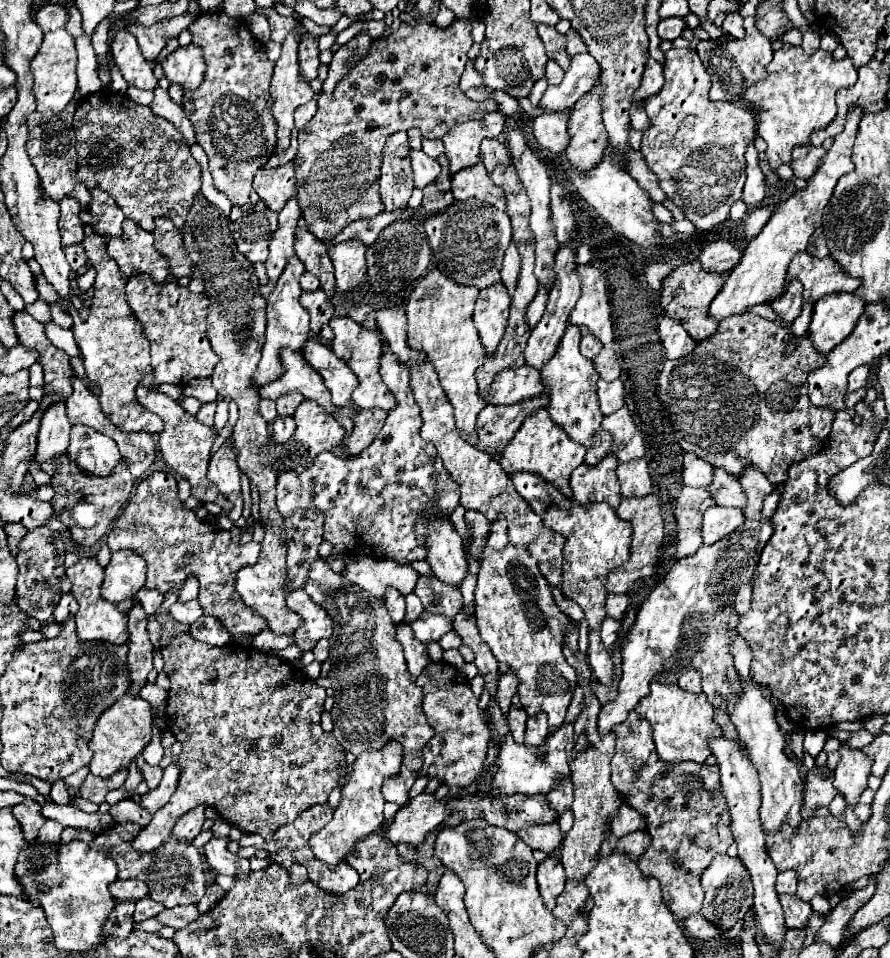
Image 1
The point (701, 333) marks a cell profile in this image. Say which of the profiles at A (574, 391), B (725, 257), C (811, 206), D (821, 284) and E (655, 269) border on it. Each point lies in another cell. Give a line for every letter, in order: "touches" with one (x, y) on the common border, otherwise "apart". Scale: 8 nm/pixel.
A: apart
B: touches (708, 270)
C: touches (714, 298)
D: apart
E: touches (663, 279)

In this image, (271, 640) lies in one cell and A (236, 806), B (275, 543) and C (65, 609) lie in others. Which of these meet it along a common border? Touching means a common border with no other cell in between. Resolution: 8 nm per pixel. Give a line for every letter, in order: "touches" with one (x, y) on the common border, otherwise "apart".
A: touches (260, 649)
B: touches (277, 633)
C: apart

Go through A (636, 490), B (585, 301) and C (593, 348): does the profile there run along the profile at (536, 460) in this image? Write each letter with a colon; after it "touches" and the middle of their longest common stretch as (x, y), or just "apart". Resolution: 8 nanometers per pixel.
A: apart
B: apart
C: apart

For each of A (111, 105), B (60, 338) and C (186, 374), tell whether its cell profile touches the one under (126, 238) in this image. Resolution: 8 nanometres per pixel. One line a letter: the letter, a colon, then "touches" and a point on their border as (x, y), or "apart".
A: touches (138, 224)
B: apart
C: touches (149, 275)

